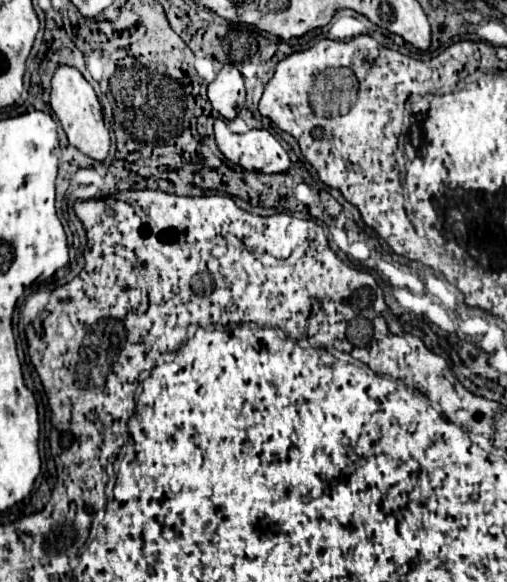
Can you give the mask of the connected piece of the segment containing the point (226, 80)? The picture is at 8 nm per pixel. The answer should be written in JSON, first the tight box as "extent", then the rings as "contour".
{"extent":[208,64,244,120],"contour":[[[226,64],[208,84],[208,98],[214,110],[218,110],[226,120],[236,118],[238,108],[244,102],[244,96],[244,80],[232,64]]]}

